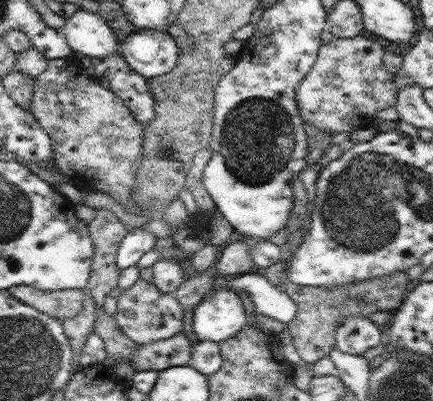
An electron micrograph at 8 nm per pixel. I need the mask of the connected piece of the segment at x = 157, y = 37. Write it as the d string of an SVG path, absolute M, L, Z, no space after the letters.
M147 29L135 30L122 43L119 53L146 80L172 72L179 58L178 45L168 33Z

